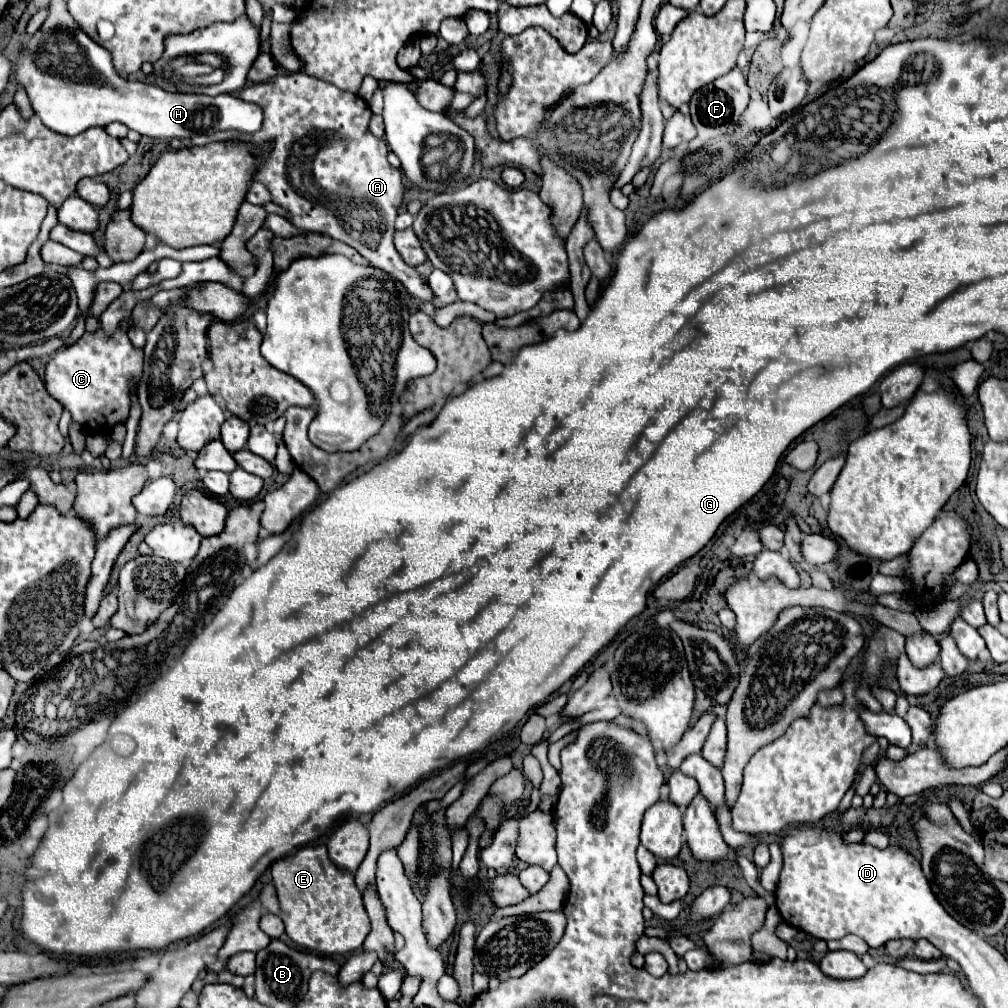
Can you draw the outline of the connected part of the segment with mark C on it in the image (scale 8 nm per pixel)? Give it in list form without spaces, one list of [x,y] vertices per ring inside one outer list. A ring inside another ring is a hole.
[[[102,330],[96,334],[84,334],[76,344],[58,350],[50,360],[46,366],[46,390],[66,410],[70,410],[72,420],[80,426],[90,432],[108,434],[108,428],[128,420],[128,380],[132,378],[136,382],[140,378],[142,362],[142,350],[136,350],[122,330],[116,330],[112,338],[106,338]]]

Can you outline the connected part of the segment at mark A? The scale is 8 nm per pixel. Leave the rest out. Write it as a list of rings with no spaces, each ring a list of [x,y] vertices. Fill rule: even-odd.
[[[304,72],[296,74],[280,74],[272,82],[250,84],[238,92],[238,98],[244,102],[258,104],[264,112],[262,128],[254,134],[242,134],[236,130],[214,132],[214,134],[200,134],[192,138],[192,144],[202,146],[208,142],[226,142],[226,140],[242,140],[252,142],[256,146],[264,142],[274,142],[274,150],[266,154],[260,170],[256,172],[254,180],[262,182],[272,192],[272,202],[286,208],[292,218],[290,222],[302,230],[320,232],[352,246],[362,258],[366,258],[372,266],[390,272],[396,280],[416,298],[432,302],[432,290],[428,290],[426,278],[422,278],[412,266],[404,264],[400,254],[394,248],[392,234],[394,234],[394,220],[398,208],[402,204],[404,184],[402,174],[398,168],[392,168],[386,160],[388,146],[384,140],[376,138],[368,130],[368,120],[372,116],[368,104],[352,92],[344,92],[332,84],[326,84],[314,76]]]

